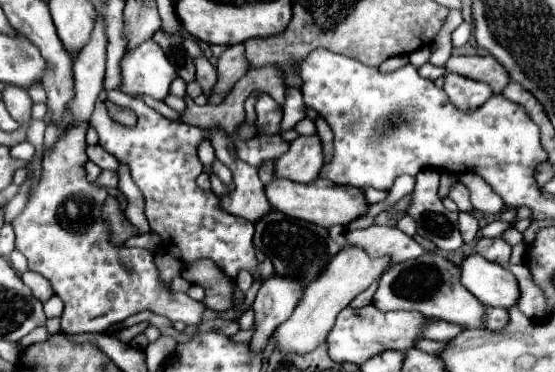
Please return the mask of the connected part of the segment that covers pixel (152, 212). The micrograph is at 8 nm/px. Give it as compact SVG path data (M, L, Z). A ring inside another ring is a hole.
M118 89L106 91L112 101L132 109L138 115L136 127L124 127L110 119L102 101L96 103L90 125L98 131L100 145L112 153L118 161L130 167L132 179L144 195L146 217L150 229L170 243L170 253L182 261L194 261L208 257L212 259L228 277L236 277L240 269L256 271L254 257L254 225L242 217L232 217L220 209L220 201L212 191L202 191L196 185L196 177L202 173L204 165L198 159L198 145L204 139L212 139L212 133L186 123L170 121L158 111L148 107L142 99L128 99L126 93Z

